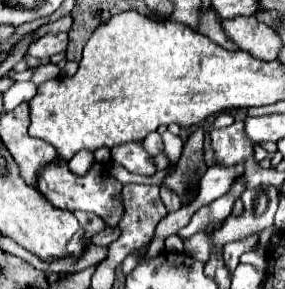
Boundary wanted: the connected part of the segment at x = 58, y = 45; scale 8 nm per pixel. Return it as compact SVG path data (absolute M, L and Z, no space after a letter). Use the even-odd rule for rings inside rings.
M46 34L38 42L30 44L28 56L48 60L54 54L66 52L66 46L68 46L68 34Z

